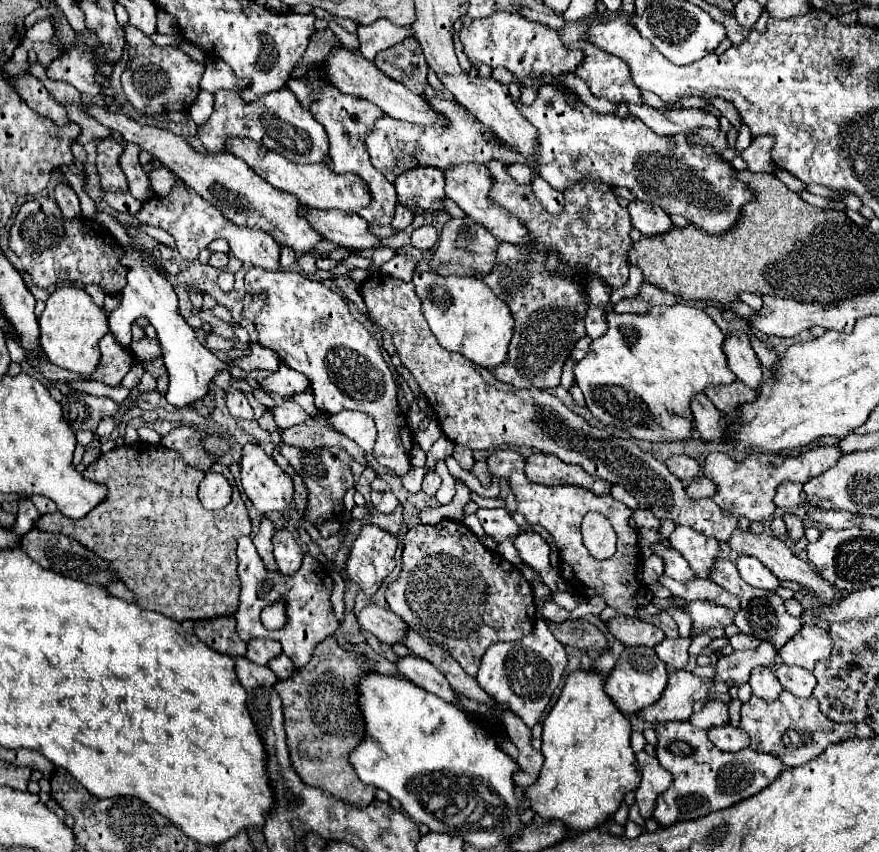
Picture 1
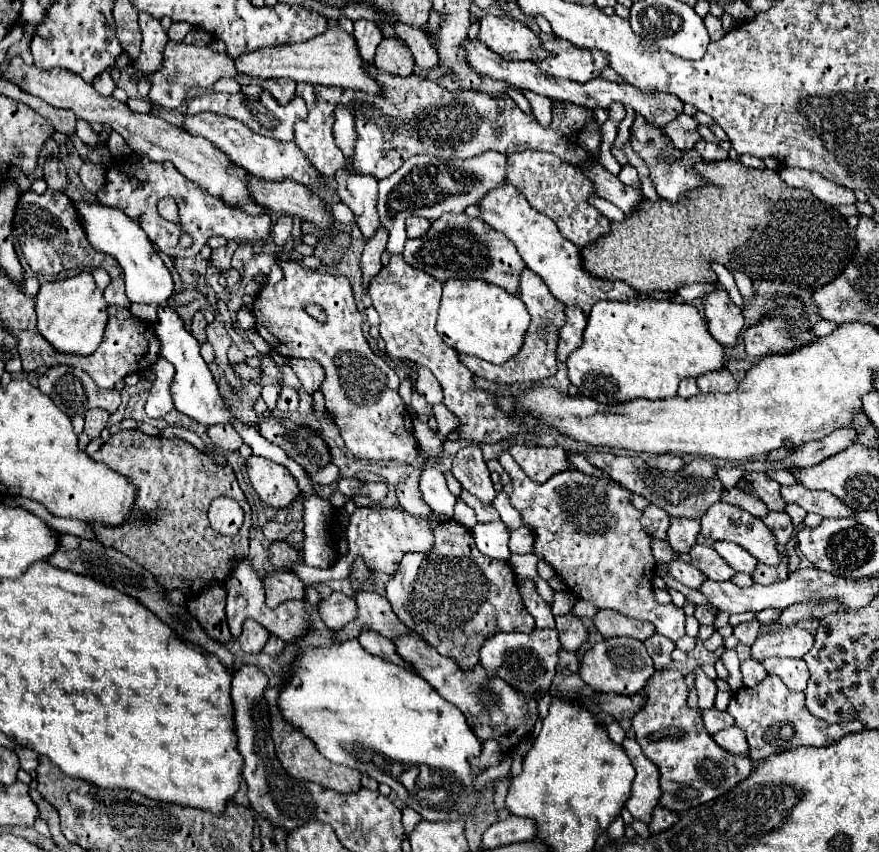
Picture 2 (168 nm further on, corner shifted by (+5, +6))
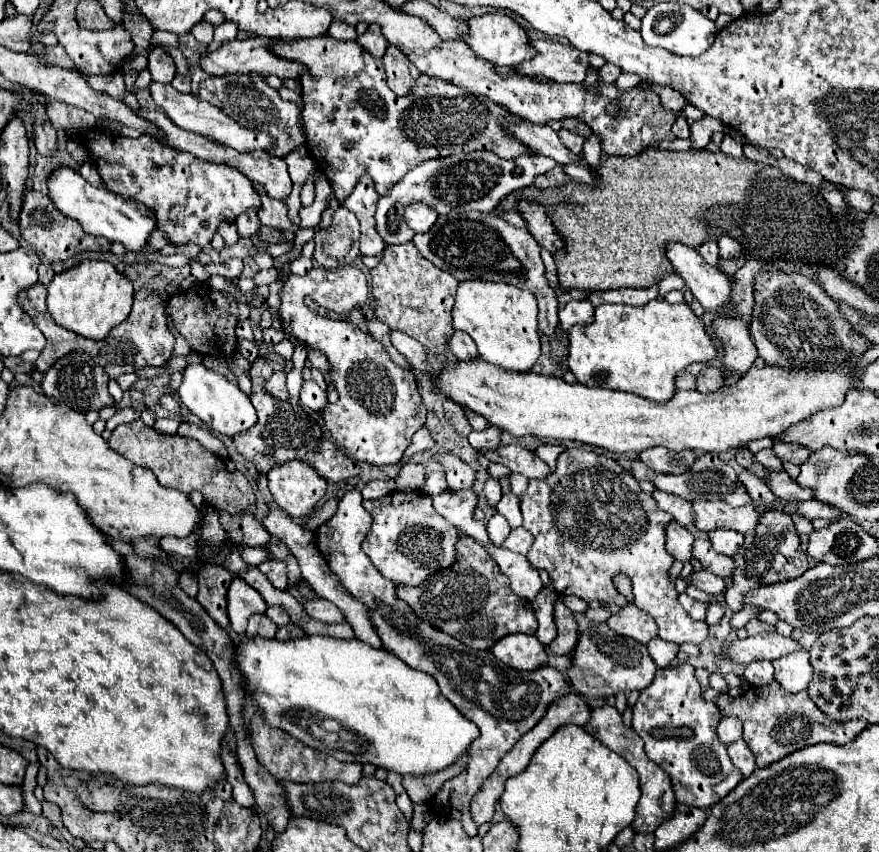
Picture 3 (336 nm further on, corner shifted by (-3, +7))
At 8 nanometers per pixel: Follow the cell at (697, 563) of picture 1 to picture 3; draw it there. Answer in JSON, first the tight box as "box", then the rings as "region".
{"box":[654,490,694,528],"region":[[[654,490],[654,500],[656,500],[658,508],[672,514],[680,526],[684,526],[684,528],[694,526],[694,512],[692,512],[692,504],[688,500],[660,492],[660,490]]]}

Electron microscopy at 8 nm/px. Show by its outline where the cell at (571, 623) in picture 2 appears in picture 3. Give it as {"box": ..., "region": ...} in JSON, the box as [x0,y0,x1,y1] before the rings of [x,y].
{"box":[550,602,578,654],"region":[[[556,602],[556,624],[558,624],[558,636],[550,642],[550,650],[554,654],[572,654],[574,646],[578,644],[578,622],[574,618],[574,612],[566,608],[562,602]]]}

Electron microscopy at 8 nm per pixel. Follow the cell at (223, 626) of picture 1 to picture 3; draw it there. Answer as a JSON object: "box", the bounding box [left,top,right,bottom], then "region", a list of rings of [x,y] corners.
{"box":[196,564,234,628],"region":[[[206,564],[198,572],[200,592],[196,600],[204,606],[204,610],[214,618],[214,622],[220,628],[230,626],[230,620],[226,614],[226,594],[228,594],[228,586],[232,580],[234,576],[224,566]]]}

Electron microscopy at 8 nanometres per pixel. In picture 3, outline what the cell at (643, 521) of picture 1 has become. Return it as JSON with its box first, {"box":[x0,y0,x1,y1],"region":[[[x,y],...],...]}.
{"box":[666,520,692,562],"region":[[[676,520],[666,526],[666,550],[674,560],[688,562],[692,558],[692,542],[692,532],[682,528]]]}

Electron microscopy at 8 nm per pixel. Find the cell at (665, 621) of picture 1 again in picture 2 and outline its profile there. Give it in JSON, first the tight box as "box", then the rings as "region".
{"box":[498,451,686,641],"region":[[[506,451],[498,461],[514,481],[510,503],[534,535],[532,553],[544,559],[576,597],[592,601],[600,609],[614,609],[622,615],[650,621],[656,633],[670,641],[686,635],[684,611],[672,603],[660,605],[654,599],[652,577],[656,561],[650,547],[652,537],[642,529],[642,511],[634,509],[628,489],[612,479],[598,479],[578,469],[560,471],[540,485]]]}

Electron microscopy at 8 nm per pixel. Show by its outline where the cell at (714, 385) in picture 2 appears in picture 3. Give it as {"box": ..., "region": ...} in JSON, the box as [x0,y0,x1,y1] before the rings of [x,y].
{"box":[698,366,724,392],"region":[[[704,366],[704,370],[698,374],[698,392],[716,392],[724,386],[724,374],[716,366]]]}

